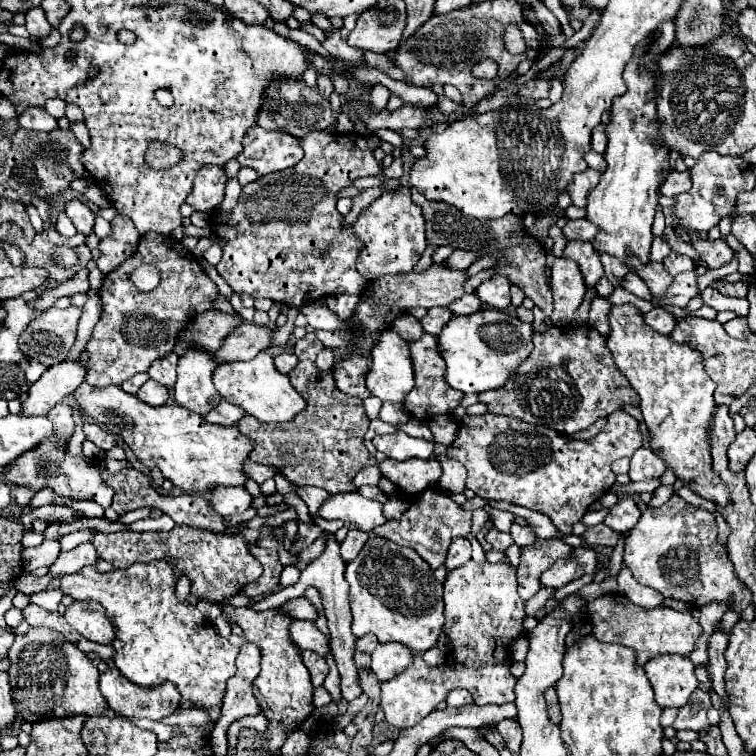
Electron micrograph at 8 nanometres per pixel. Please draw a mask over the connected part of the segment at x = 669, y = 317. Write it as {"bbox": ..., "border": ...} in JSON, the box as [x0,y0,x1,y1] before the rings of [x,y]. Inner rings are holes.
{"bbox":[645,307,677,335],"border":[[[655,307],[655,309],[651,309],[651,311],[645,315],[645,323],[647,323],[649,327],[653,327],[655,331],[663,333],[663,335],[669,335],[669,333],[675,329],[677,319],[675,319],[673,313],[669,313],[667,309]]]}

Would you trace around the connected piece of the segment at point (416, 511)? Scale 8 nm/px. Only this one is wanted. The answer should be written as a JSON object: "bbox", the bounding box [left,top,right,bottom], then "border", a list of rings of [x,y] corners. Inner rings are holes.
{"bbox":[375,489,471,569],"border":[[[425,489],[423,493],[415,495],[411,499],[411,507],[399,521],[387,521],[385,525],[375,529],[375,535],[389,539],[397,545],[415,549],[429,565],[431,569],[437,569],[445,563],[447,549],[453,537],[467,537],[471,533],[471,513],[463,511],[455,501],[441,493],[433,493],[433,489]]]}

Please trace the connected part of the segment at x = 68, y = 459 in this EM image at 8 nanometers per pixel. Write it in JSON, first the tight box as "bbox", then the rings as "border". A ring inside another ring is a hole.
{"bbox":[3,403,113,507],"border":[[[63,403],[55,405],[47,417],[53,421],[53,437],[47,437],[45,441],[41,441],[41,445],[37,445],[37,449],[23,453],[21,457],[17,457],[17,461],[5,465],[3,471],[3,479],[9,485],[15,487],[27,487],[31,491],[41,491],[45,487],[53,489],[57,495],[71,499],[71,501],[97,501],[101,507],[109,507],[111,499],[113,499],[113,489],[103,481],[99,469],[95,467],[93,459],[87,457],[75,457],[67,451],[67,443],[75,431],[75,421],[71,415],[71,409]]]}

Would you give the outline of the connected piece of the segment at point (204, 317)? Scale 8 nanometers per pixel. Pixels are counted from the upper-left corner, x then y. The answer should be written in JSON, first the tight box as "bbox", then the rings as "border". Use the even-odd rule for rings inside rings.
{"bbox":[175,309,243,355],"border":[[[209,309],[209,313],[199,313],[197,321],[189,325],[189,329],[183,333],[181,341],[175,345],[175,353],[181,355],[185,345],[199,345],[207,351],[217,351],[221,347],[221,341],[243,321],[239,313],[223,313],[217,309]]]}

